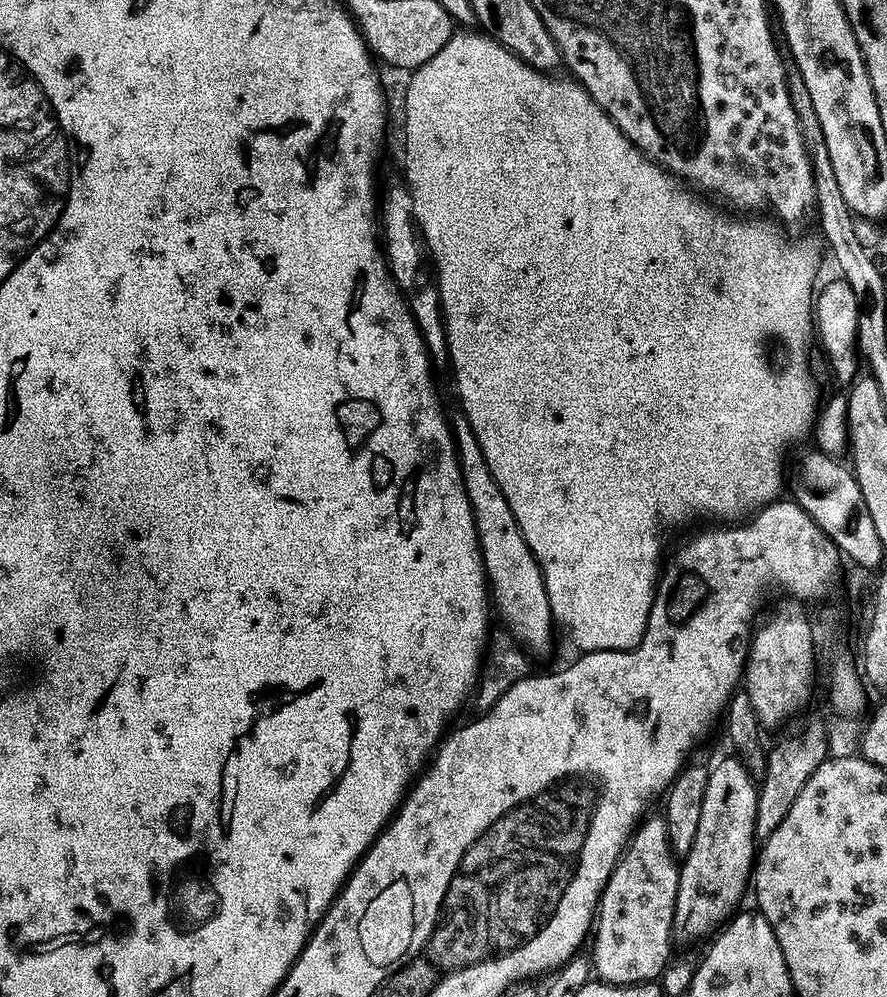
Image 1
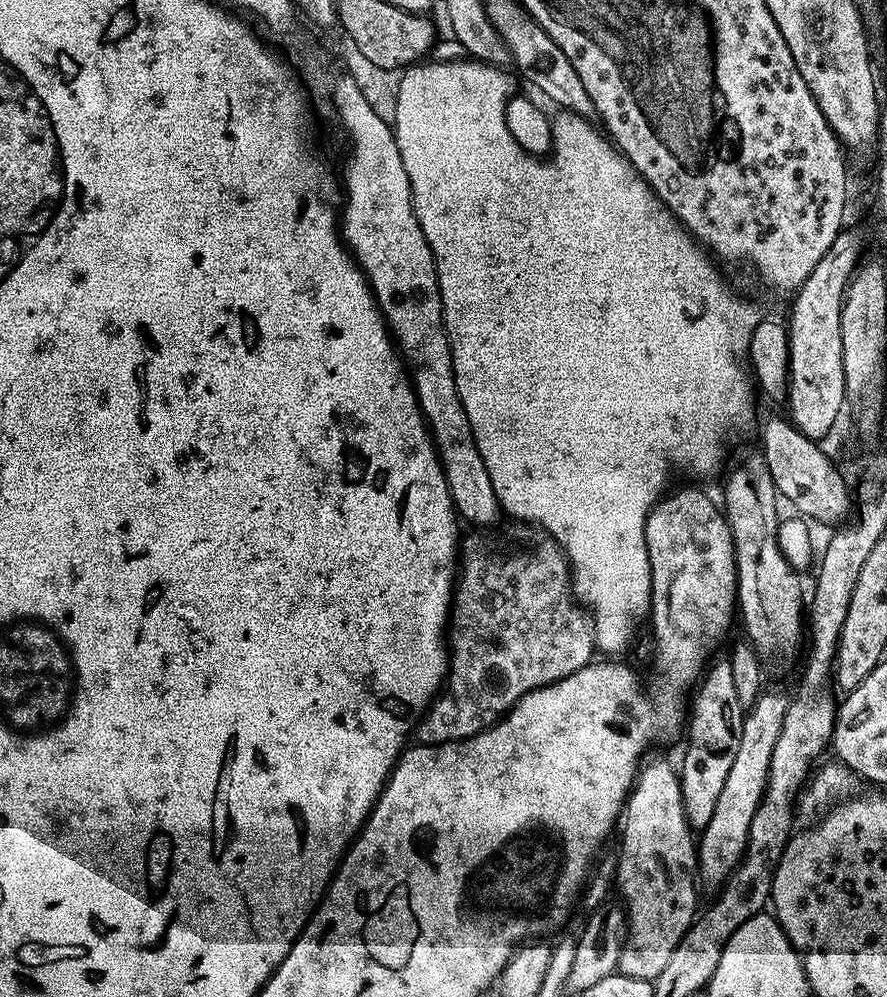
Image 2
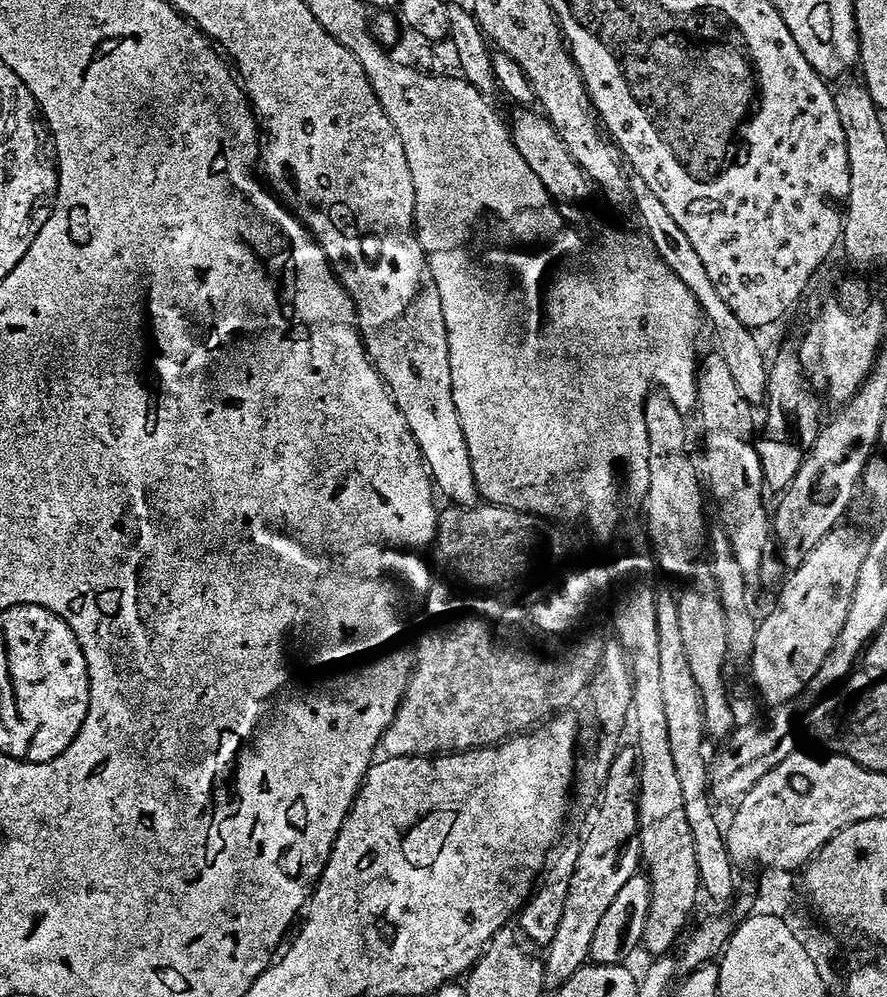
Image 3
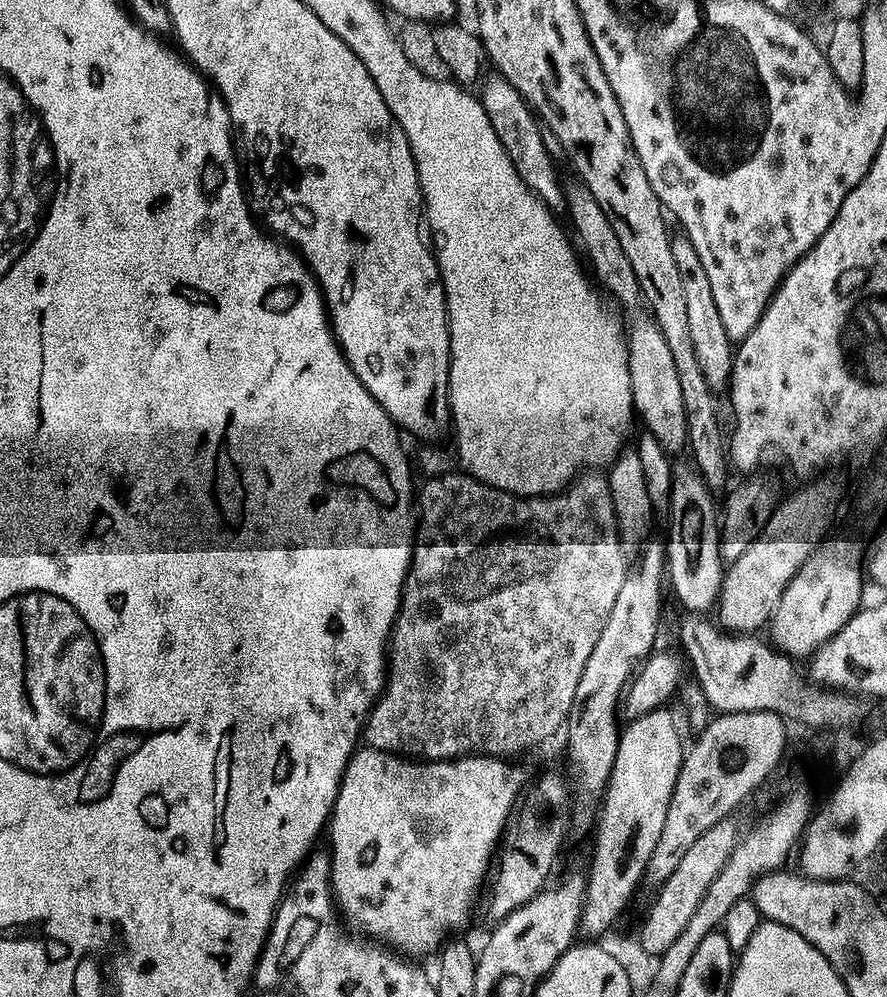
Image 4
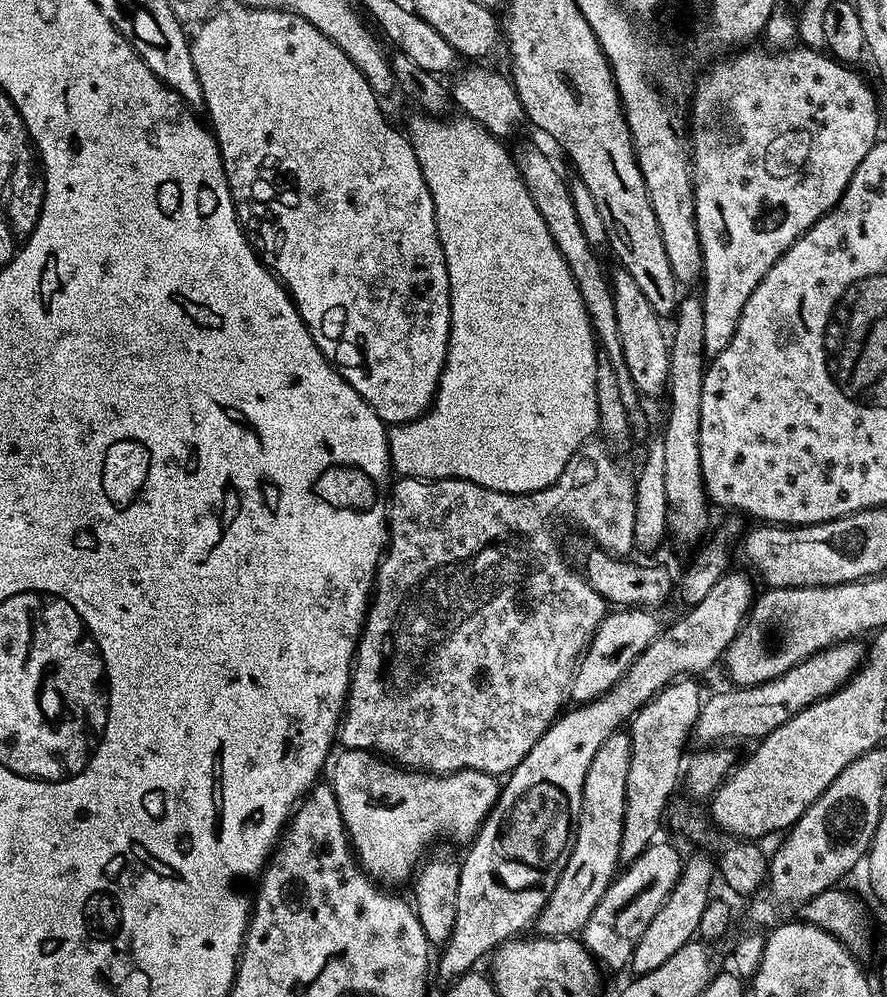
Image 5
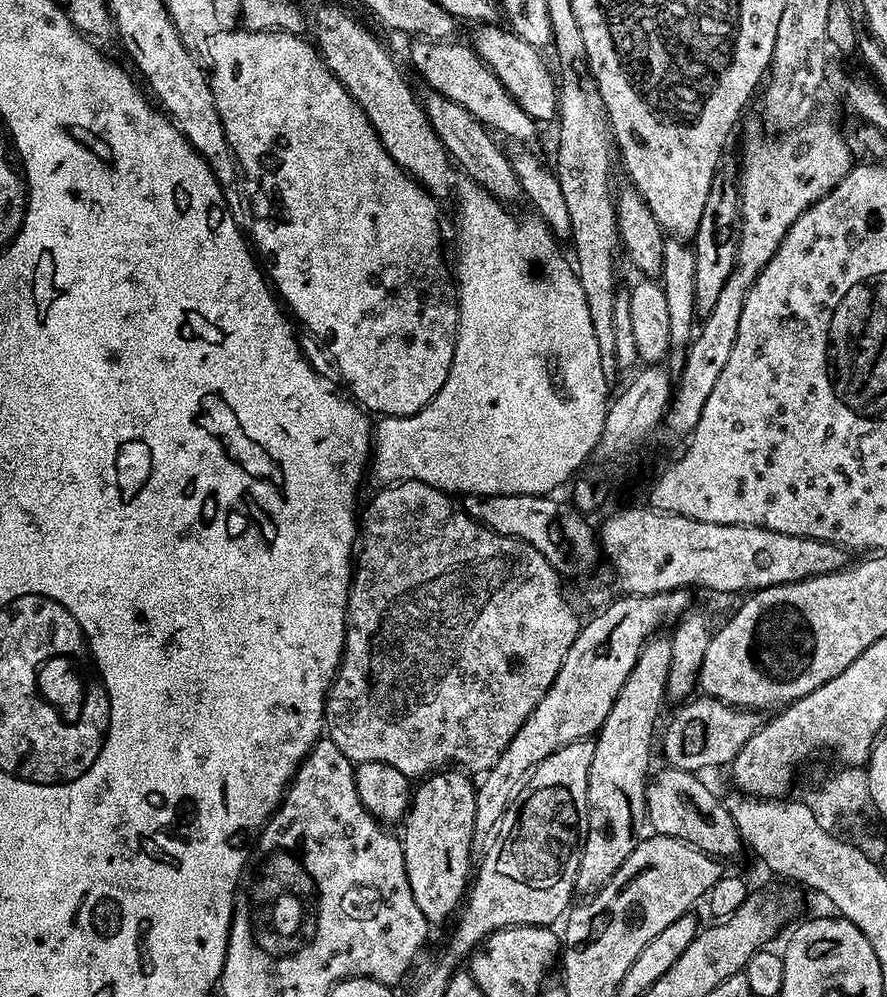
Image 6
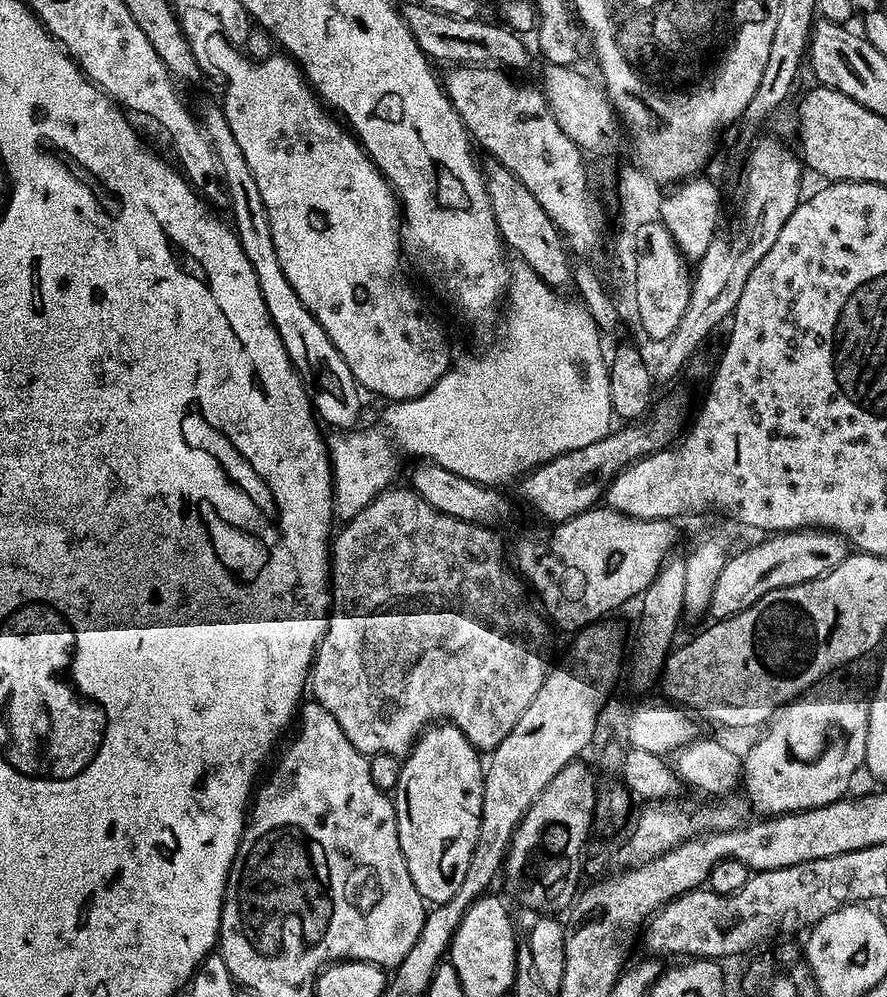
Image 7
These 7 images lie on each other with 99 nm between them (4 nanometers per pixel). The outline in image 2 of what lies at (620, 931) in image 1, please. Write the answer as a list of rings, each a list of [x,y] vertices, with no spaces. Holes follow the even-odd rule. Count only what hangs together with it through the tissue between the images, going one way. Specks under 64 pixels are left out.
[[[645,759],[639,765],[636,778],[632,786],[632,791],[628,794],[628,799],[624,805],[622,813],[622,828],[624,824],[624,837],[620,840],[620,861],[616,864],[616,880],[620,883],[620,892],[623,903],[626,905],[627,915],[627,931],[626,939],[623,942],[623,948],[620,952],[619,971],[625,976],[633,976],[634,978],[642,978],[643,980],[653,981],[658,974],[662,974],[662,966],[666,966],[670,954],[674,950],[674,946],[684,936],[690,925],[692,925],[694,917],[697,915],[696,908],[696,884],[698,885],[698,844],[694,839],[693,829],[688,826],[688,819],[684,813],[682,806],[682,790],[680,789],[680,777],[677,769],[672,768],[664,760],[648,760]]]

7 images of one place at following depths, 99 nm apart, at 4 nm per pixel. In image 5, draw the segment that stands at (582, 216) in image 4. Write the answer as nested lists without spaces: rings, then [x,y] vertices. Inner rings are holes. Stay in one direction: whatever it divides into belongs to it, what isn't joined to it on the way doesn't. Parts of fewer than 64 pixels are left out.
[[[616,270],[610,276],[614,300],[614,310],[617,312],[618,334],[622,342],[622,354],[625,355],[630,376],[640,393],[645,397],[656,396],[668,388],[668,368],[671,365],[669,356],[670,340],[665,334],[662,317],[657,314],[646,300],[646,295],[638,288],[634,278],[623,270]]]

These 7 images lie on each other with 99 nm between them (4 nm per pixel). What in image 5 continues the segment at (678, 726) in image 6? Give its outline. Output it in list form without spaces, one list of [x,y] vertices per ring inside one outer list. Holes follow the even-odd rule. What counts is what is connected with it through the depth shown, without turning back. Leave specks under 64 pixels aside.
[[[859,639],[843,640],[840,644],[834,644],[831,648],[814,654],[806,658],[798,666],[786,670],[778,678],[766,681],[765,684],[753,684],[751,686],[732,686],[729,692],[716,692],[712,697],[705,699],[700,706],[700,713],[696,719],[694,729],[694,740],[700,746],[716,746],[721,742],[732,742],[728,740],[752,740],[759,741],[761,738],[770,735],[774,730],[778,730],[790,718],[794,718],[804,708],[809,708],[811,704],[817,704],[820,700],[825,700],[827,696],[832,696],[838,689],[843,688],[857,672],[860,671],[861,664],[866,659],[865,645],[860,645]]]

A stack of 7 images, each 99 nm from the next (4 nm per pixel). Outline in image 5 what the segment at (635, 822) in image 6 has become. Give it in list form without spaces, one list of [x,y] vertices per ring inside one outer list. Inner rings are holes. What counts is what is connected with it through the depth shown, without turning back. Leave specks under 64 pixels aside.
[[[621,730],[606,738],[602,746],[598,746],[594,762],[590,762],[590,770],[586,770],[582,810],[572,853],[566,862],[566,870],[562,870],[562,878],[558,878],[558,886],[554,886],[554,894],[534,922],[535,931],[540,931],[537,933],[541,937],[575,937],[583,933],[586,922],[590,922],[590,914],[594,914],[594,906],[598,906],[618,875],[616,864],[621,863],[620,847],[631,753],[632,737],[627,731]]]

